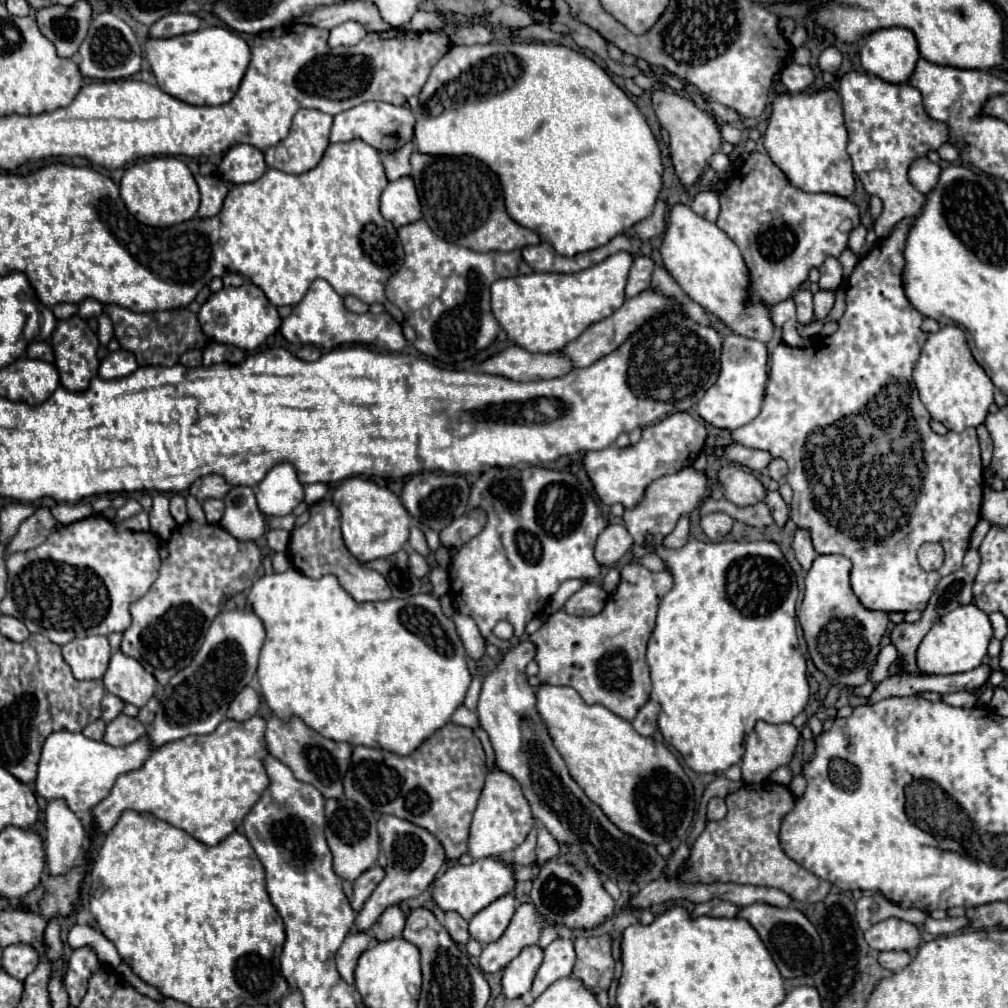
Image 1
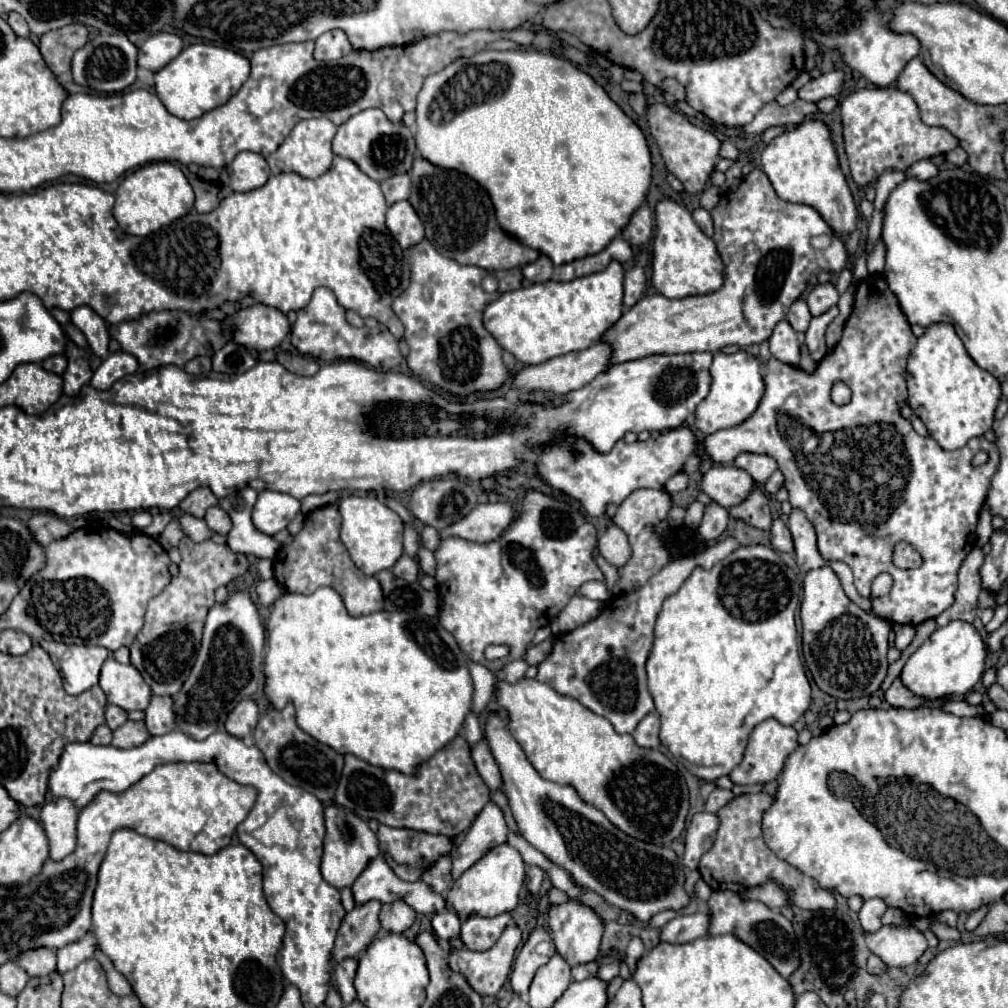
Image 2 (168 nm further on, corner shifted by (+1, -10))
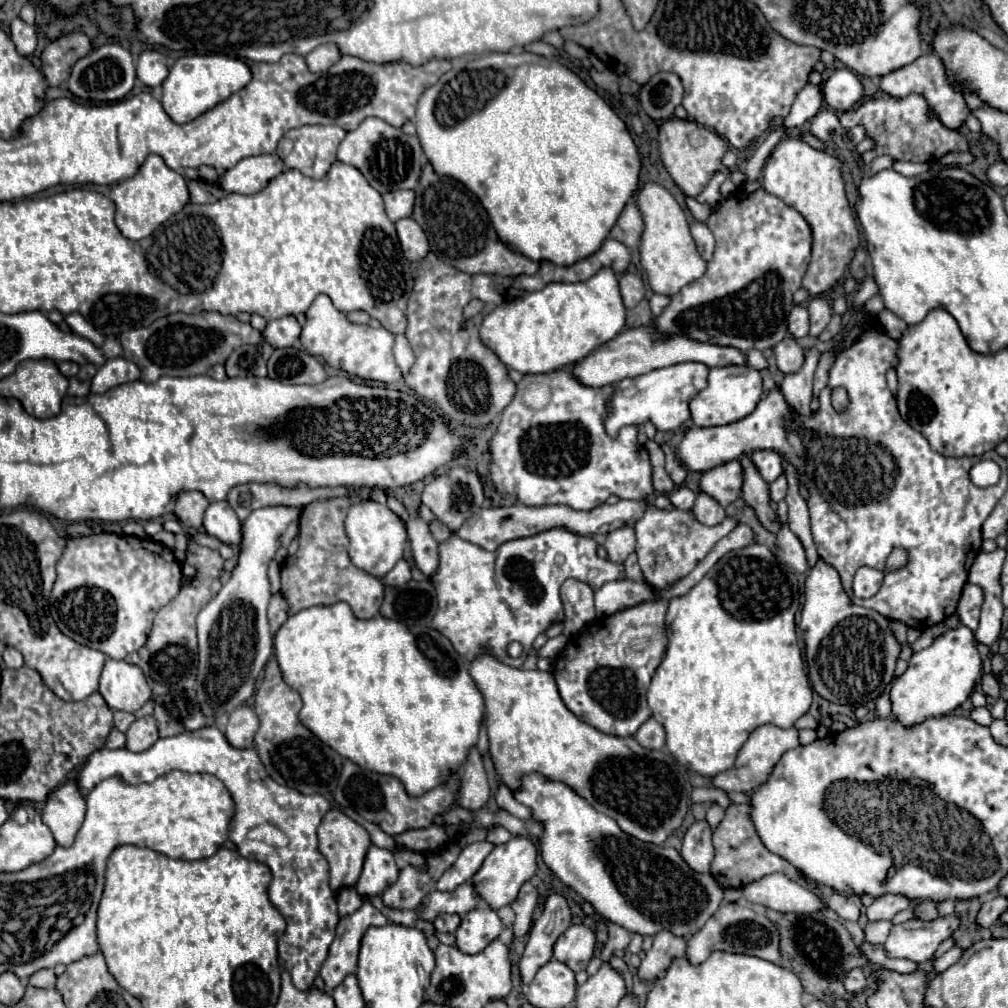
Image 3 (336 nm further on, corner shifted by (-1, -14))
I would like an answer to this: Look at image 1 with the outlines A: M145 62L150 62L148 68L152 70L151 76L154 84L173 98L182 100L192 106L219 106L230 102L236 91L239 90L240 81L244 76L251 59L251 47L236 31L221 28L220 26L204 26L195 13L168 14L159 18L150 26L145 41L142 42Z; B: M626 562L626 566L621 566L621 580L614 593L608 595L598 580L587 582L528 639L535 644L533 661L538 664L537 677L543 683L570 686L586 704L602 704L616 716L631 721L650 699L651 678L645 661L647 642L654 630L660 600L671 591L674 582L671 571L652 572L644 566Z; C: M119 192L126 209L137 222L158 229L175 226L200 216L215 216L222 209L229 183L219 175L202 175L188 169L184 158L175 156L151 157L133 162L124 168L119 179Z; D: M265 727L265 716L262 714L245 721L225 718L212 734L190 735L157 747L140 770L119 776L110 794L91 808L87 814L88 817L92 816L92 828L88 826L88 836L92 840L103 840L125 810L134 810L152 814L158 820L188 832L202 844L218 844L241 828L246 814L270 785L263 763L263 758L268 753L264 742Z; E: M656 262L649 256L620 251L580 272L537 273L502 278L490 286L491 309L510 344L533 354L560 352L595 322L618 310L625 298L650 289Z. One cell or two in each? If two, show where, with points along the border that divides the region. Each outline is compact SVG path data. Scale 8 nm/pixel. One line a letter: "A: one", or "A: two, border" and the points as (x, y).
A: two, border (202, 24), (194, 31), (173, 37), (147, 37)
B: two, border (609, 595), (601, 610), (595, 614), (579, 616), (560, 609)
C: two, border (193, 175), (200, 197), (197, 214)
D: one
E: two, border (634, 254), (624, 287), (625, 297)

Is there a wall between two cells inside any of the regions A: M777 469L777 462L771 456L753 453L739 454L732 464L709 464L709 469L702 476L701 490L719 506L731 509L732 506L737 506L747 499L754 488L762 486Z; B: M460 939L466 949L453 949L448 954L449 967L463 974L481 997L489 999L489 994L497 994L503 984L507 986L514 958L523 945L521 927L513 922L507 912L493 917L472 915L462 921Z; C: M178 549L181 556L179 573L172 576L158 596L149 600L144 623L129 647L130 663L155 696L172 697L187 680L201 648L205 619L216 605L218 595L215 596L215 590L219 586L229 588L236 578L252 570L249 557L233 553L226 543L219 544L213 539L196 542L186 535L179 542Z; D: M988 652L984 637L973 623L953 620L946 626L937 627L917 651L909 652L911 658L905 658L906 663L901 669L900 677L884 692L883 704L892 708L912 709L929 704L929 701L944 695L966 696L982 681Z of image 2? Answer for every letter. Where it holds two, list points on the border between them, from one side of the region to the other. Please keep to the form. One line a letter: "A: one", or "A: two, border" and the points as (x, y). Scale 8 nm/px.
A: two, border (731, 464), (743, 469), (757, 485)
B: two, border (513, 922), (504, 929), (498, 940), (491, 947), (484, 950), (466, 949)
C: one
D: two, border (900, 676), (900, 679), (913, 692), (930, 700)

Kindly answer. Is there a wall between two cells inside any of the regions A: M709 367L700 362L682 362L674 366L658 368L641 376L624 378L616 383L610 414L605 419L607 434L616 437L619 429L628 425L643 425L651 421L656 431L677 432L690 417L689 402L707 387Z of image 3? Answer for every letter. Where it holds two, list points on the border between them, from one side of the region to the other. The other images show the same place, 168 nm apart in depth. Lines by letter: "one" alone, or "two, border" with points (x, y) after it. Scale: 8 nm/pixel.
A: one

